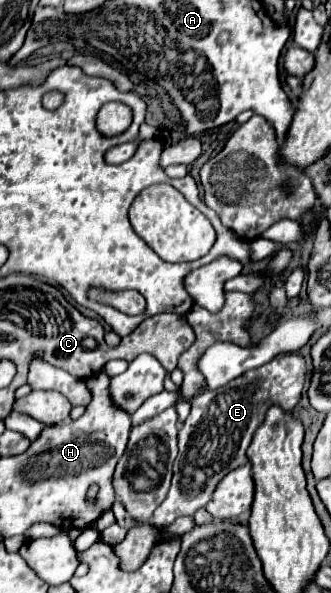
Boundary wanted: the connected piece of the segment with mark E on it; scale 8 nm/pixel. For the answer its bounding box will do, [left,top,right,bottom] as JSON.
[151,353,305,531]

